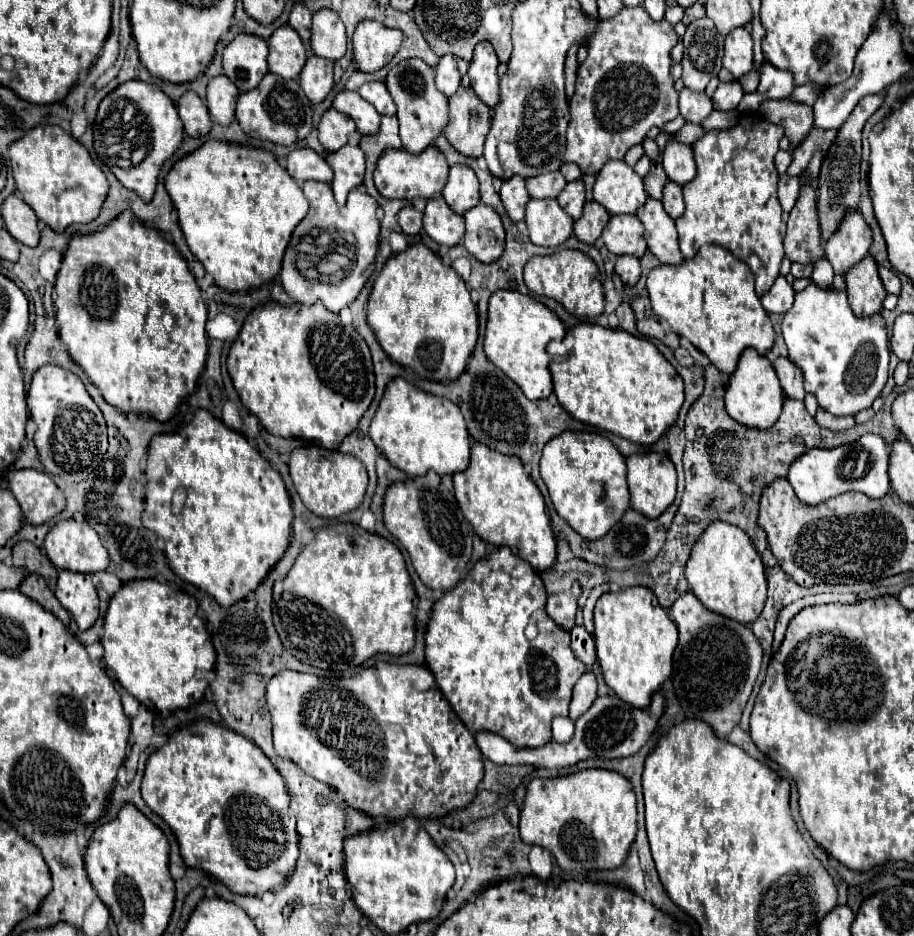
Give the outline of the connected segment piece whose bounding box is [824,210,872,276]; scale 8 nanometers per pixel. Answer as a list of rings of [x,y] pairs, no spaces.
[[[860,210],[848,214],[848,220],[840,224],[834,236],[826,242],[824,252],[836,274],[846,274],[848,268],[854,268],[860,260],[868,256],[872,244],[872,232],[864,222]]]

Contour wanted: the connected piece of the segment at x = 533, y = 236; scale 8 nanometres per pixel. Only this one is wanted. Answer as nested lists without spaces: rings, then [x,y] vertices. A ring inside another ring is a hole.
[[[530,198],[526,204],[526,228],[530,240],[540,246],[560,246],[572,234],[574,220],[558,206],[554,198],[536,200]]]

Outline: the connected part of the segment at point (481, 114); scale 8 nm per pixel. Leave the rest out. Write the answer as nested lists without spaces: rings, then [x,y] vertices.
[[[460,84],[456,94],[450,96],[448,124],[444,136],[464,156],[480,158],[484,152],[484,138],[490,128],[490,106],[478,94]]]

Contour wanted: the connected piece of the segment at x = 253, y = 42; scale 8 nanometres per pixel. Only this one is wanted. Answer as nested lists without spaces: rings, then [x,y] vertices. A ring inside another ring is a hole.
[[[238,34],[222,54],[224,74],[236,84],[240,92],[256,88],[264,74],[268,72],[266,64],[268,44],[254,34]]]

